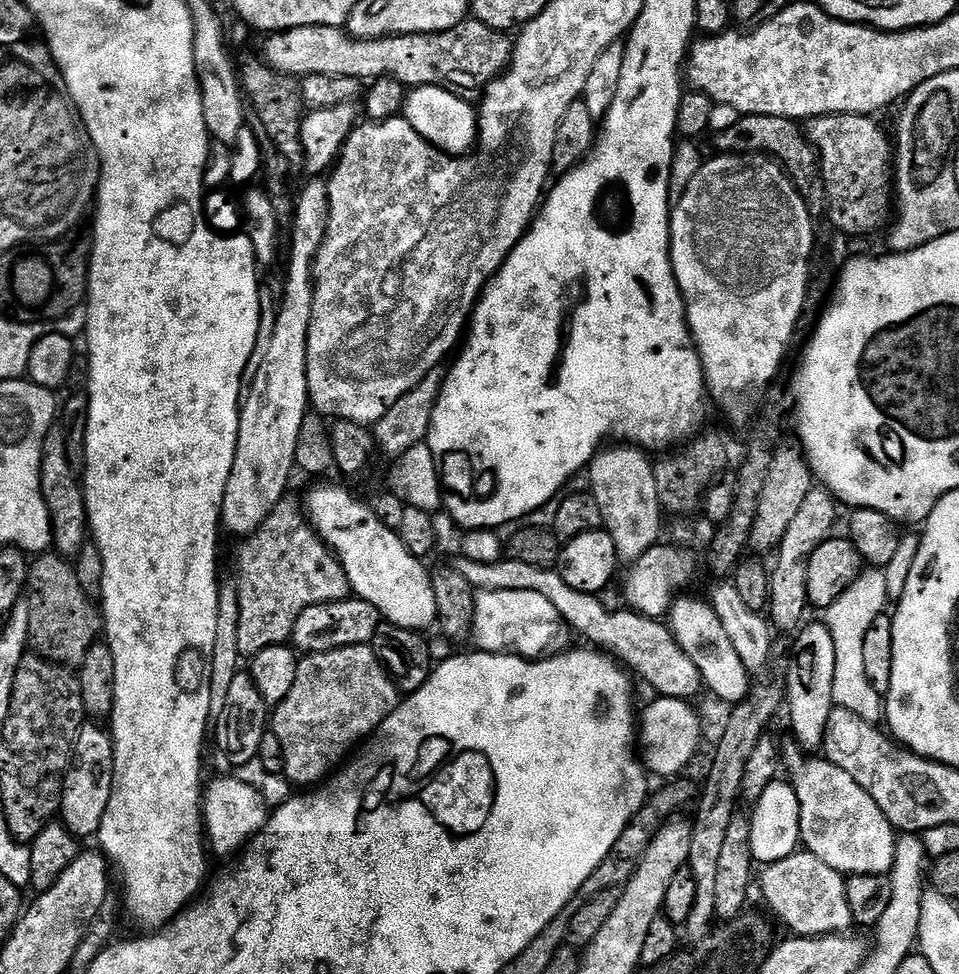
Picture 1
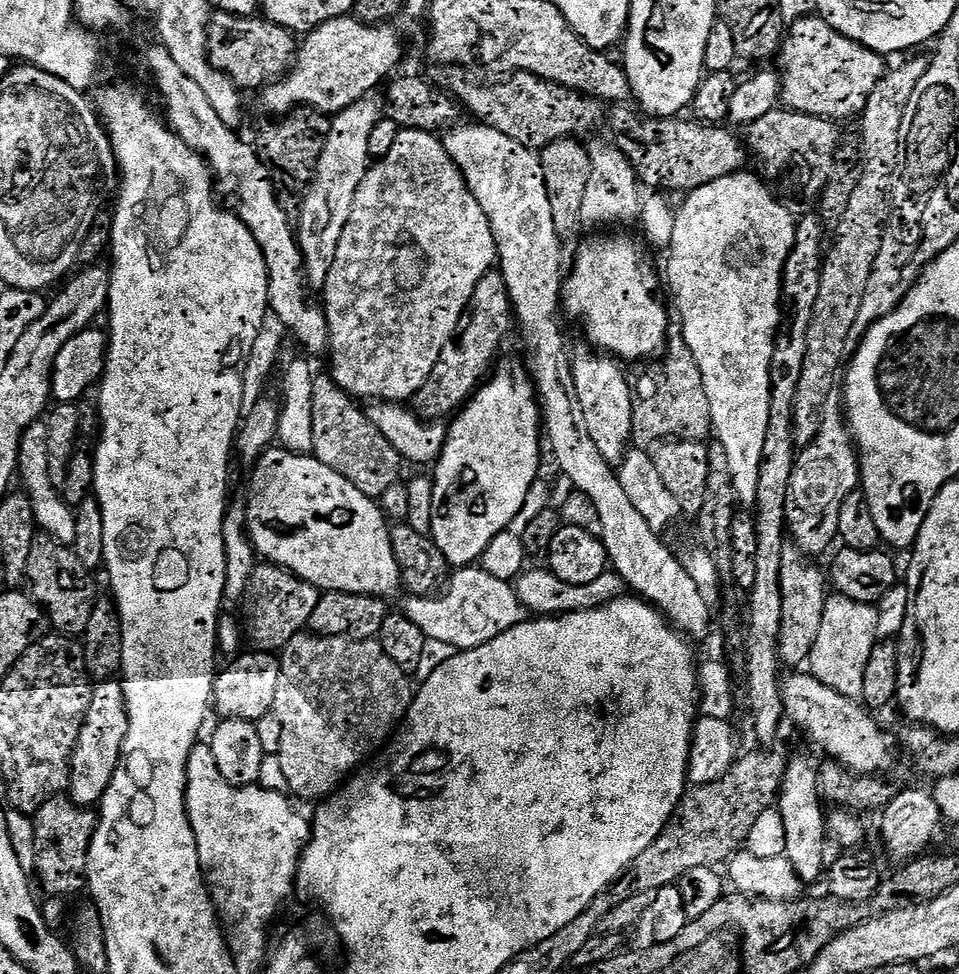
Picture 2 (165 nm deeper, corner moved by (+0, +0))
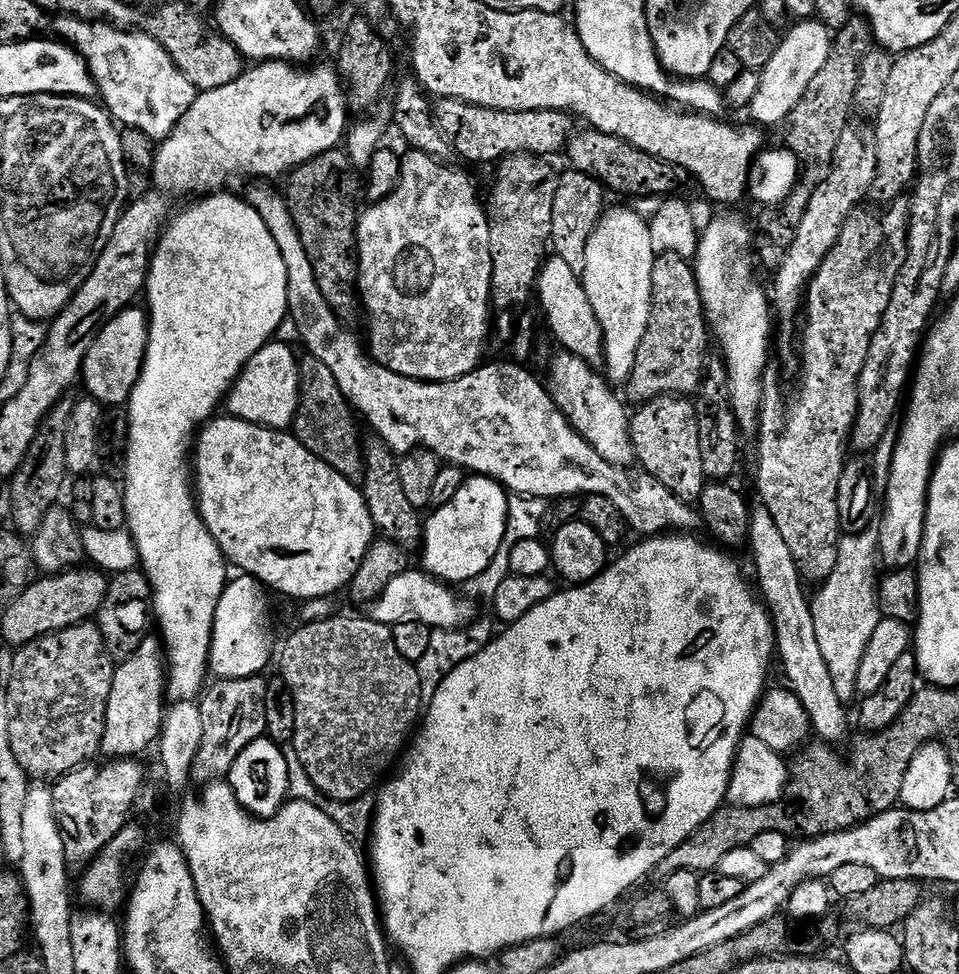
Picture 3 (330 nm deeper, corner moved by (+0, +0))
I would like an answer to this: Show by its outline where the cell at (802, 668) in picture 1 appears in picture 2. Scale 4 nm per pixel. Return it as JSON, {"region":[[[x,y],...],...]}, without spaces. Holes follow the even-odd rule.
{"region":[[[808,756],[791,757],[788,769],[784,772],[784,781],[780,787],[778,809],[786,828],[786,848],[784,856],[793,864],[797,876],[804,884],[823,877],[826,870],[824,854],[824,836],[826,840],[826,809],[820,790],[820,773],[818,764]],[[825,862],[825,864],[824,864]]]}

